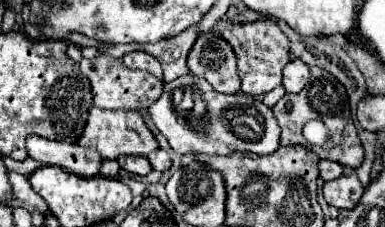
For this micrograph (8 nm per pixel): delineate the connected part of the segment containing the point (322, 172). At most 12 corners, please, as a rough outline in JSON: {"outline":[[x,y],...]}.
{"outline":[[331,160],[319,162],[319,178],[335,180],[343,166]]}

